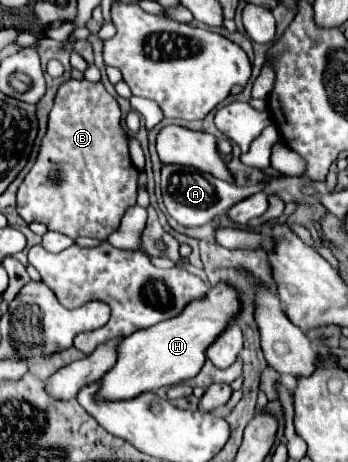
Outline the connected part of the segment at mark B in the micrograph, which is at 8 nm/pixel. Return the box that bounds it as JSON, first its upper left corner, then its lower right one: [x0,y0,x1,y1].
[17,80,139,240]

